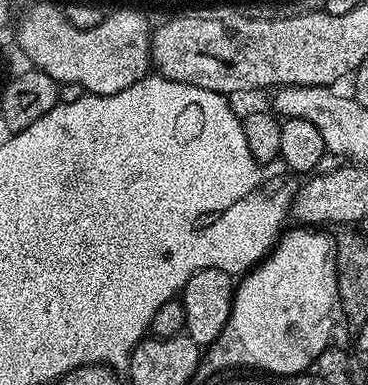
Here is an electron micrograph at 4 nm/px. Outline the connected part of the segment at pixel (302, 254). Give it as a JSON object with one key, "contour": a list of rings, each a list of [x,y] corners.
{"contour":[[[296,227],[286,230],[279,242],[272,248],[271,254],[256,264],[238,280],[243,291],[235,288],[235,300],[243,301],[243,307],[233,307],[235,314],[235,331],[239,331],[239,339],[247,343],[247,331],[263,331],[263,323],[313,323],[327,315],[329,305],[338,306],[339,281],[337,272],[336,248],[328,234],[317,233],[315,229]]]}

